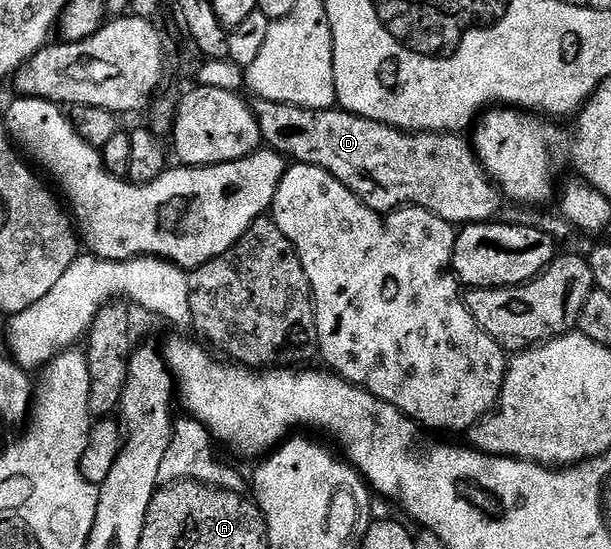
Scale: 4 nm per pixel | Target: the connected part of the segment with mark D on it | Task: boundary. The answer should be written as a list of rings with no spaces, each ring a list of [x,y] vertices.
[[[255,98],[250,107],[259,125],[259,137],[270,149],[292,163],[316,166],[329,172],[378,214],[384,215],[404,206],[419,206],[441,220],[462,228],[472,222],[492,221],[505,203],[504,195],[480,162],[474,145],[468,139],[466,142],[462,133],[408,132],[386,126],[377,120],[365,120],[347,110],[314,110],[264,98]]]

